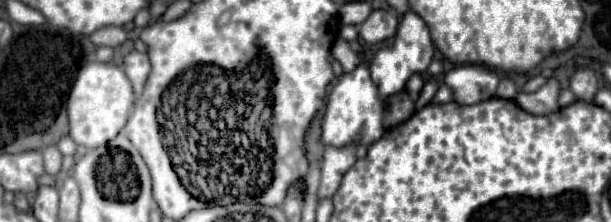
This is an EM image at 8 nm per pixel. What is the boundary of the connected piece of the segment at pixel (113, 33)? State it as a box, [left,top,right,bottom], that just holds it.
[91,28,125,46]

